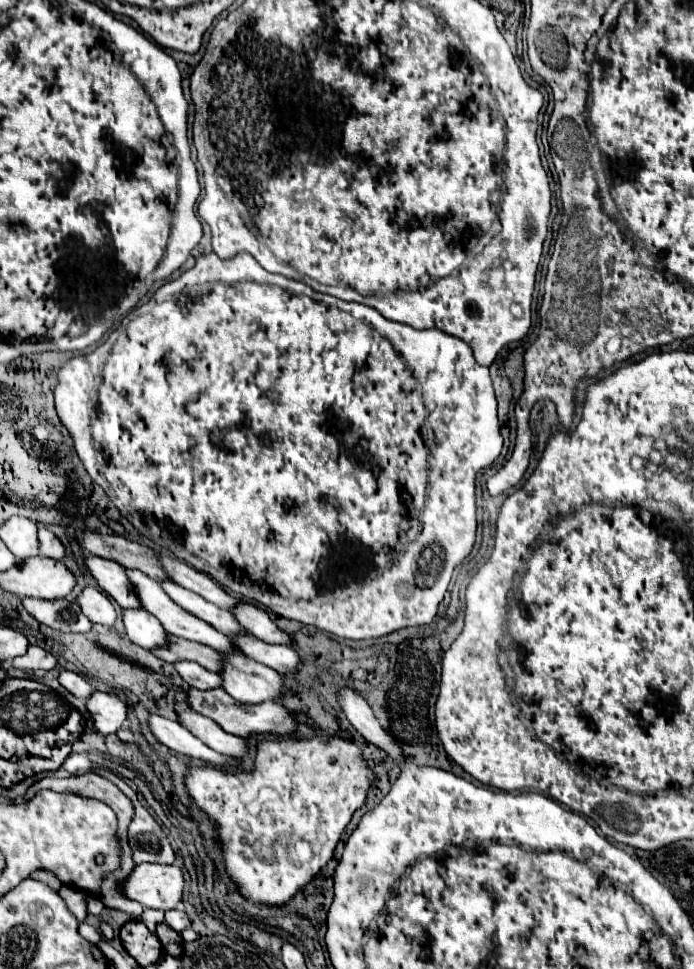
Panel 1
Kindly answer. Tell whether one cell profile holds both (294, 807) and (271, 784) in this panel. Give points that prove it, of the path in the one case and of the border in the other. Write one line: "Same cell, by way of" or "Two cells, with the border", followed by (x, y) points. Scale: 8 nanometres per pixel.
Same cell, by way of (286, 798), (274, 784)

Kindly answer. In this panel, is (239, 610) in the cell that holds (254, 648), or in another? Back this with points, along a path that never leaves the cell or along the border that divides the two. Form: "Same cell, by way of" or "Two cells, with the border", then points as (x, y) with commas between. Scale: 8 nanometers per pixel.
Two cells, with the border (245, 632), (249, 633), (250, 635), (253, 635), (255, 638), (265, 641), (266, 643), (290, 646)

